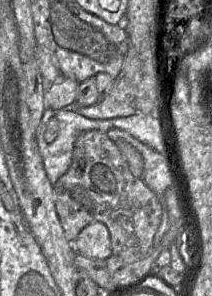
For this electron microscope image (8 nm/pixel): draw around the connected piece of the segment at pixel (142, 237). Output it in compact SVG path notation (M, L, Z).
M82 132L73 147L69 169L53 185L54 202L61 226L68 241L74 242L80 231L92 222L104 223L110 234L112 254L128 263L140 261L151 253L154 235L162 220L162 204L144 181L130 172L128 163L106 132Z

